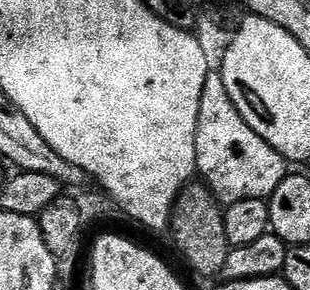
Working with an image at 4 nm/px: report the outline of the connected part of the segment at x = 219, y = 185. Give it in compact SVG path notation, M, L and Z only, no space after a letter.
M208 73L205 88L201 92L201 108L197 116L197 164L196 171L203 174L202 181L220 203L254 198L270 199L271 194L289 173L289 163L237 112L229 92L225 92L222 73Z

